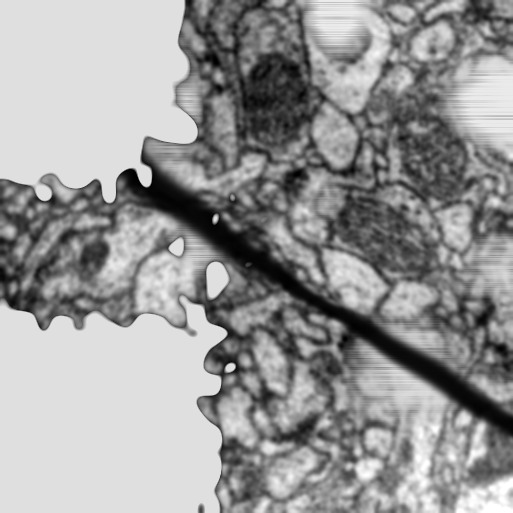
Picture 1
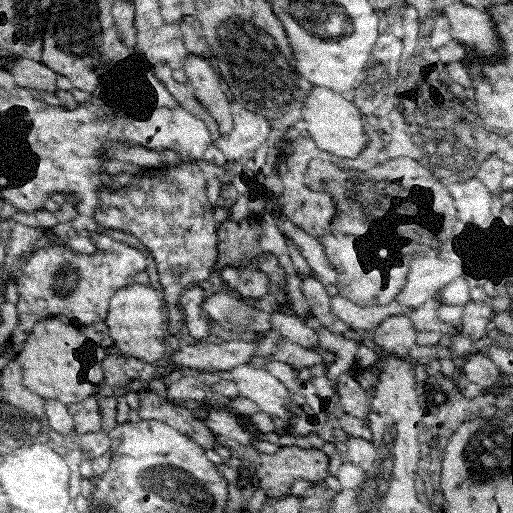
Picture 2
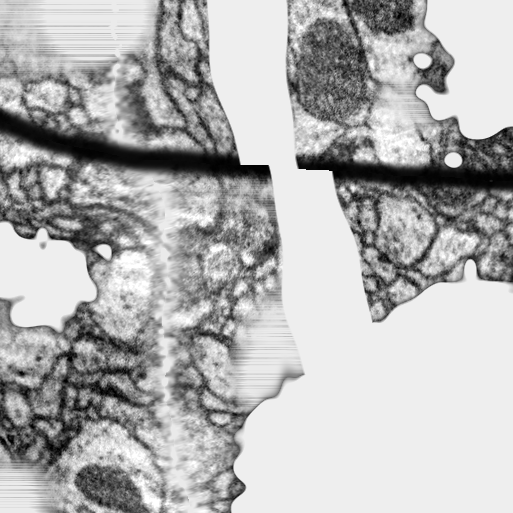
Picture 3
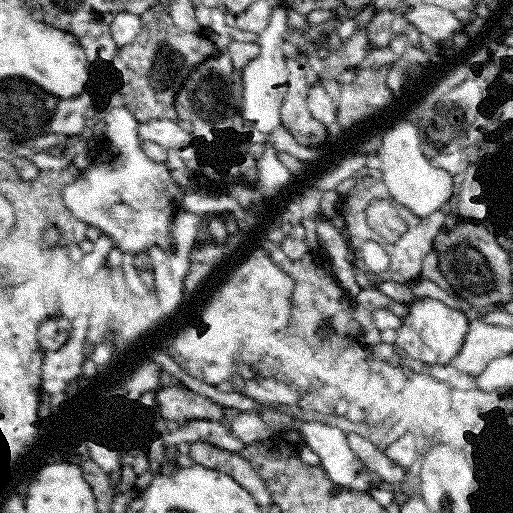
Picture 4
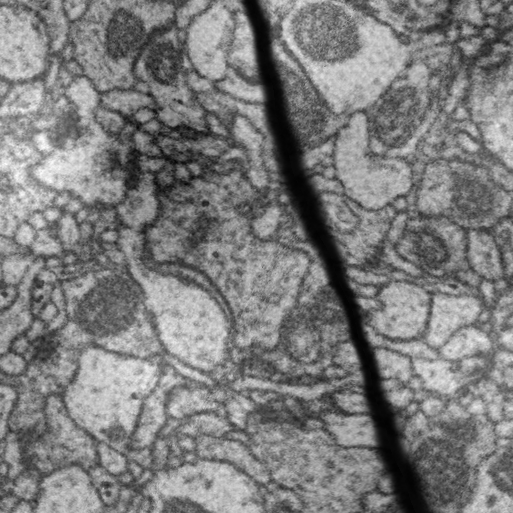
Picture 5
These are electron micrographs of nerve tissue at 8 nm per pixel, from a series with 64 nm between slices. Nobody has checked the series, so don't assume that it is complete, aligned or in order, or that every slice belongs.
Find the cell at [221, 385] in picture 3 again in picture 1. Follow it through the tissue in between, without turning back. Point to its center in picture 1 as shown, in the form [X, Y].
[272, 360]

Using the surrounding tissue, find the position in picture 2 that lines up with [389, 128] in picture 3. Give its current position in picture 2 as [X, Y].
[328, 122]

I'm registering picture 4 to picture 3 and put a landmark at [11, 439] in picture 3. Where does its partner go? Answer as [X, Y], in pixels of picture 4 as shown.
[93, 477]

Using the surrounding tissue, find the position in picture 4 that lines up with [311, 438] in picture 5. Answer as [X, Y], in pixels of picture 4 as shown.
[314, 473]

